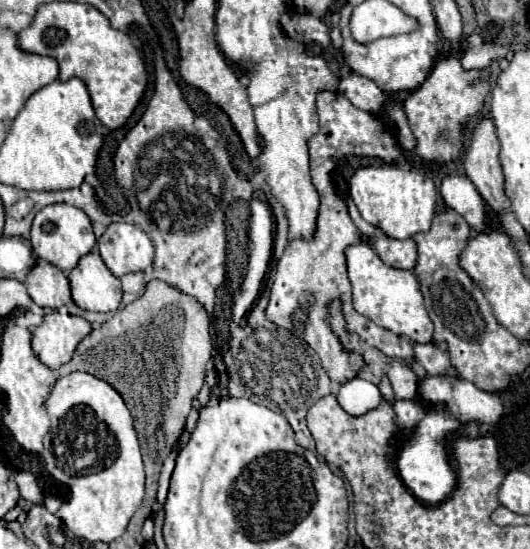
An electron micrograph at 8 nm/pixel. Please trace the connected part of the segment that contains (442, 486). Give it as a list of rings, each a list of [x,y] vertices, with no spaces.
[[[433,408],[425,414],[423,422],[415,428],[411,440],[399,452],[399,458],[397,458],[399,476],[405,482],[405,486],[425,504],[431,504],[431,506],[441,504],[457,484],[455,470],[447,458],[449,456],[447,440],[453,436],[451,432],[457,430],[459,426],[461,426],[459,420],[453,420],[453,416],[449,414],[439,414],[439,410]]]

